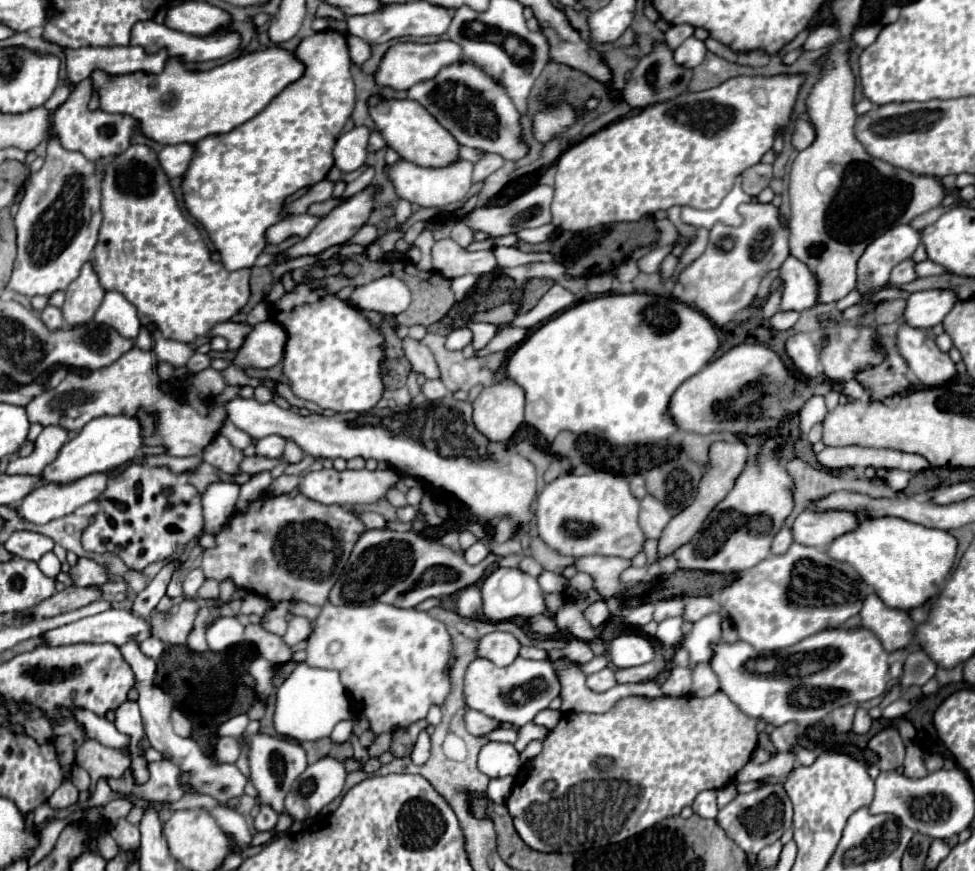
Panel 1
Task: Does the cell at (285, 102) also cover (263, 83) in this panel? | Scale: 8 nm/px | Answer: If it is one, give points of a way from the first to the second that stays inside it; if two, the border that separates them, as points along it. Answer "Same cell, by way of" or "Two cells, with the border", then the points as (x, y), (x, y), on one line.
Two cells, with the border (233, 129), (257, 116), (287, 86), (297, 82), (299, 78), (304, 76), (305, 64), (299, 60), (295, 51)

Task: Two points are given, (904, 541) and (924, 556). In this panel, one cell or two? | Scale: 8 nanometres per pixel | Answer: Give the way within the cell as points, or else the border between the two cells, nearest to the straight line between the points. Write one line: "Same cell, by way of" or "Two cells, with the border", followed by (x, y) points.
Same cell, by way of (921, 558)

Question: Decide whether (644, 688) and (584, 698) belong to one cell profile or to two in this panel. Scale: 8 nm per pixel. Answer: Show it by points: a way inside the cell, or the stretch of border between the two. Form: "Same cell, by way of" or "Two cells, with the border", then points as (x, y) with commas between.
Same cell, by way of (585, 699)

